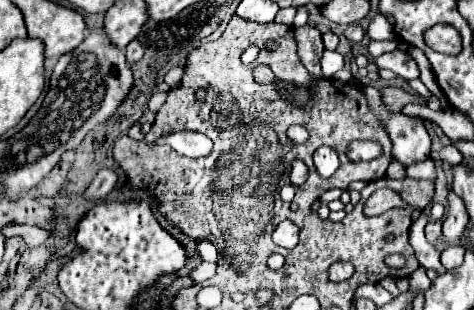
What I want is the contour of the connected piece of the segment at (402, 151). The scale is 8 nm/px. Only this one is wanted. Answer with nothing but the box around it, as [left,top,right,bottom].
[366,87,430,167]

